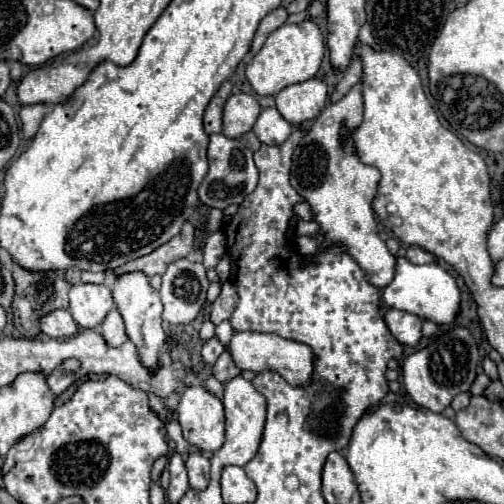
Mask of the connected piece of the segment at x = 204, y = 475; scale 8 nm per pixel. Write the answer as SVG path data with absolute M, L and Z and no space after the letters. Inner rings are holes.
M192 452L186 458L186 470L190 478L190 488L204 490L210 482L210 460L202 452Z

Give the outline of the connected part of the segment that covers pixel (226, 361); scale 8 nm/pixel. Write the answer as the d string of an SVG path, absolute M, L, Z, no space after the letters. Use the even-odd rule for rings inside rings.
M224 350L224 352L218 356L216 364L212 366L212 374L214 374L220 382L228 382L228 380L232 380L234 376L240 374L240 368L234 364L232 354L230 354L228 350Z

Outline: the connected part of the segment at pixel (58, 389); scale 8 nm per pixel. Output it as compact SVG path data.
M68 358L66 362L62 362L62 366L58 366L58 370L54 370L54 374L48 376L48 386L52 388L54 394L62 394L76 380L76 372L78 372L78 360Z

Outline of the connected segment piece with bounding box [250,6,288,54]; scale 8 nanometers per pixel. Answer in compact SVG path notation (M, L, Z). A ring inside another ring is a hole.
M276 8L276 10L272 10L262 22L260 22L260 26L258 26L258 30L256 30L256 36L254 36L254 42L252 42L252 48L250 48L250 52L252 54L256 54L260 48L262 48L262 44L264 44L264 40L268 38L268 34L270 32L274 32L276 28L280 28L284 22L286 22L286 18L288 18L288 12L286 12L286 8Z

